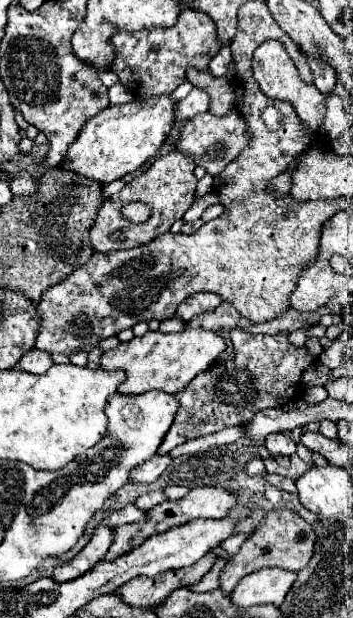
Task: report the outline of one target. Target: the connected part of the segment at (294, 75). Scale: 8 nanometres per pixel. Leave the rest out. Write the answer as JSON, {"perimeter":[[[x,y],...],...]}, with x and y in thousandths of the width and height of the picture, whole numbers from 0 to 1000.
{"perimeter":[[[765,65],[765,68],[748,68],[725,84],[720,84],[720,100],[714,100],[714,113],[720,113],[720,126],[731,129],[737,136],[737,146],[771,159],[788,159],[788,162],[816,162],[833,168],[839,181],[850,184],[850,191],[861,191],[861,201],[895,214],[912,201],[912,191],[918,191],[918,152],[890,139],[890,136],[861,136],[844,123],[844,113],[827,100],[827,94],[816,91],[810,78],[782,68],[782,65]]]}

